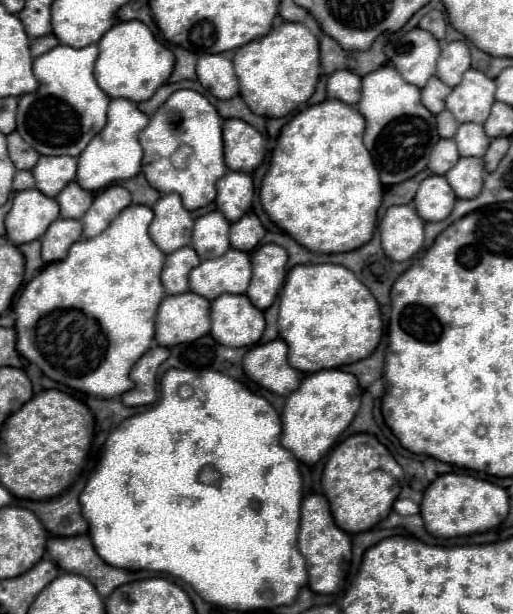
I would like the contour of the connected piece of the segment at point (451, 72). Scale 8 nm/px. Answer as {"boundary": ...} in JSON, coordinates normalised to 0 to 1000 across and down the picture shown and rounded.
{"boundary":[[[906,67],[867,70],[852,96],[852,125],[867,138],[887,142],[899,132],[899,122],[918,109],[918,90]]]}

